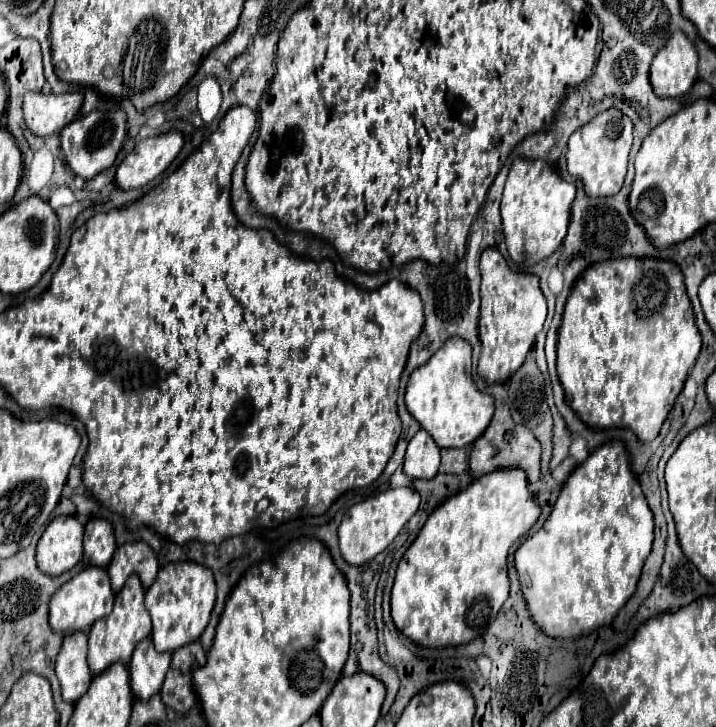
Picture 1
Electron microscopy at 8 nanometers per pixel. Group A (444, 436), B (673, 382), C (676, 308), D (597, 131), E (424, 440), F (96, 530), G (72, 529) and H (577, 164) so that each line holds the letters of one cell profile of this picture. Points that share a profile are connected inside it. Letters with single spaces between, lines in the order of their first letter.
A
B C
D H
E
F
G

